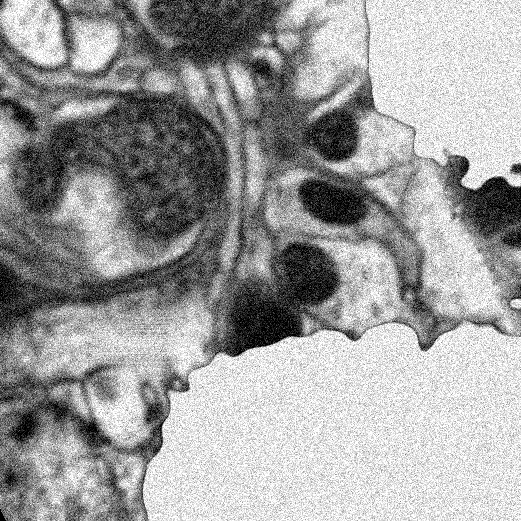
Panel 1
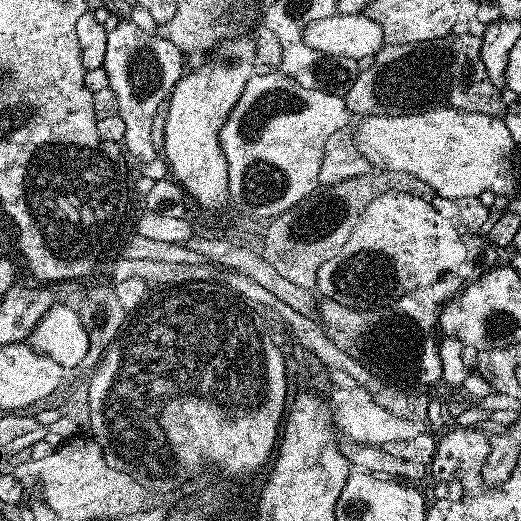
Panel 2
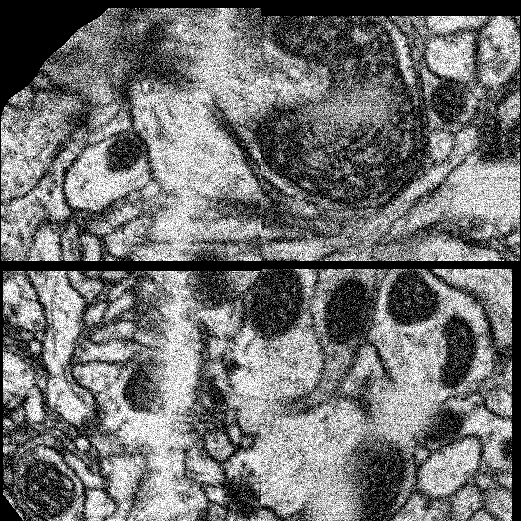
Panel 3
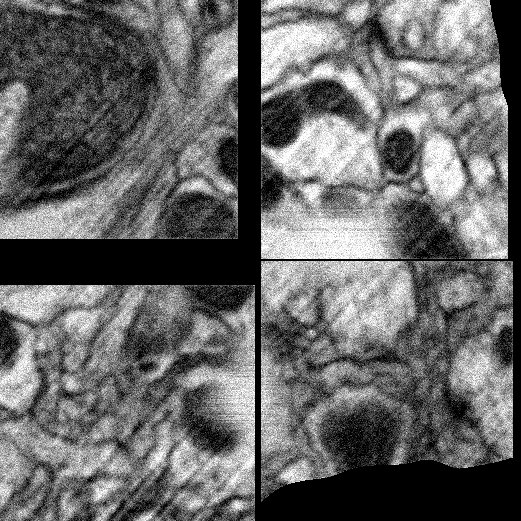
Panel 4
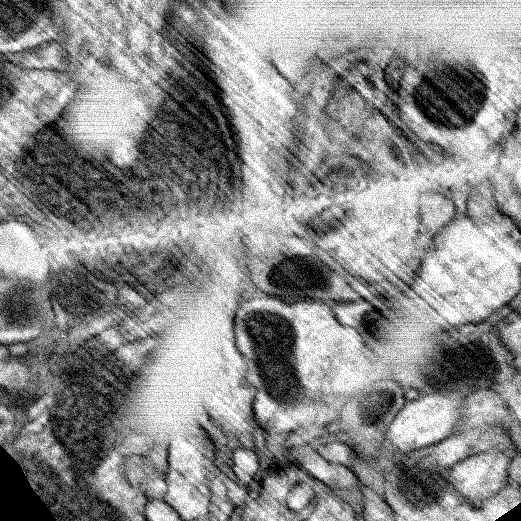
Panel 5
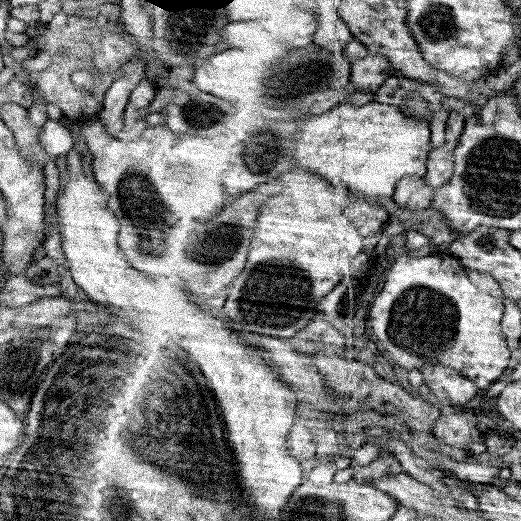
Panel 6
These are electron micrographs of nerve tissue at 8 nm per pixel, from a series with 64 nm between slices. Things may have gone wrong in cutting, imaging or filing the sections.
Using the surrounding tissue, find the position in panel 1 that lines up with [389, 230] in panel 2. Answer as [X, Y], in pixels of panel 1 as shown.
[359, 267]

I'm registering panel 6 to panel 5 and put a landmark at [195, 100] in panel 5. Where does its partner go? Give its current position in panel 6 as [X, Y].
[206, 458]

